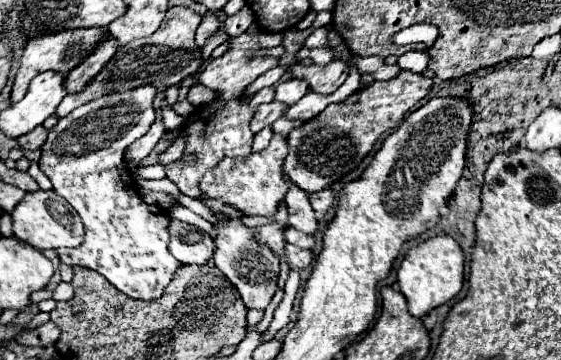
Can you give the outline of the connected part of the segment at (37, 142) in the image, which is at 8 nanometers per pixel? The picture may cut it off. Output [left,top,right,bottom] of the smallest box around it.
[19,126,47,150]

